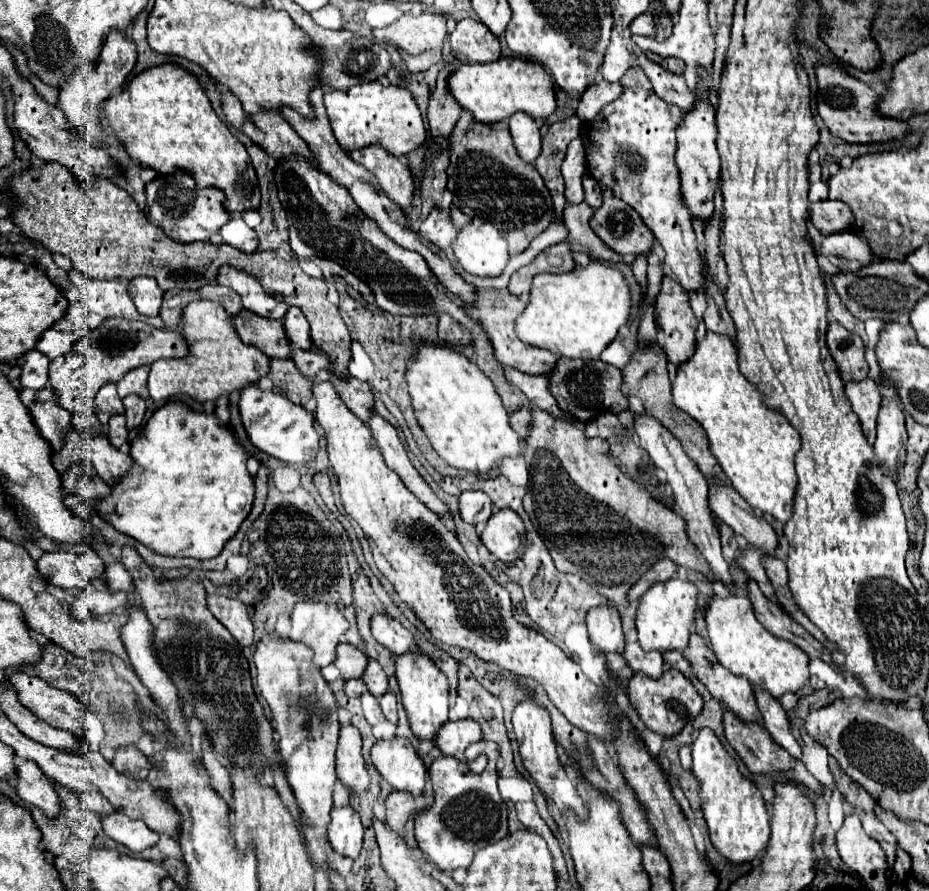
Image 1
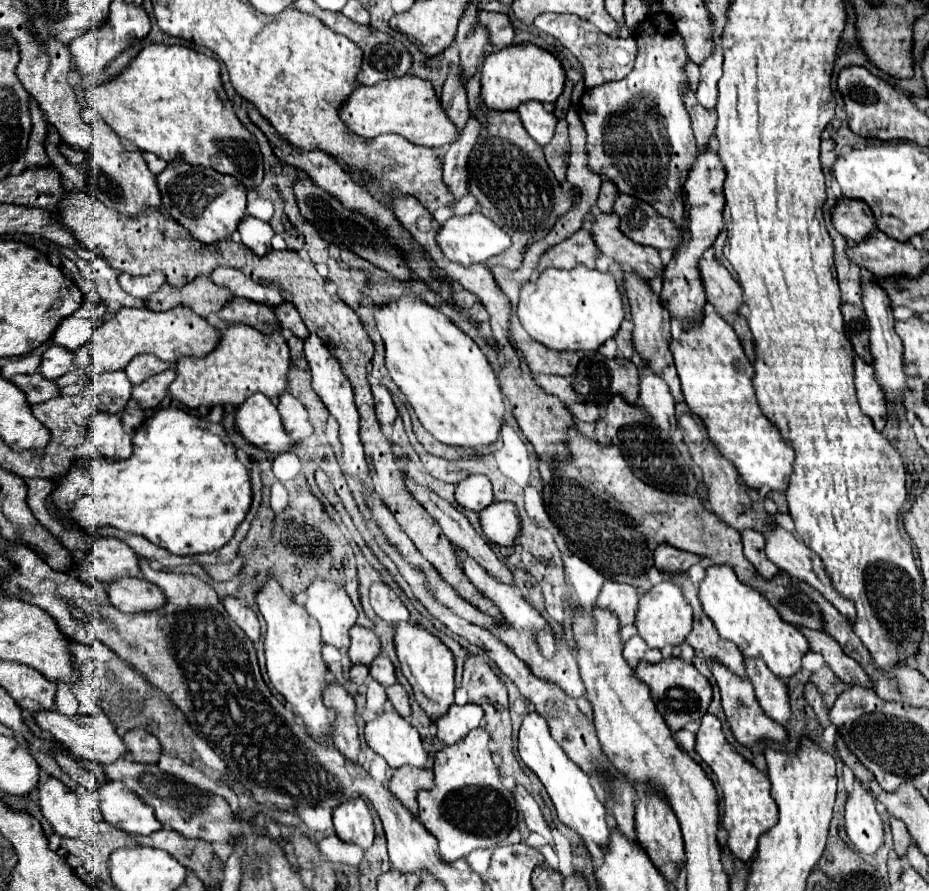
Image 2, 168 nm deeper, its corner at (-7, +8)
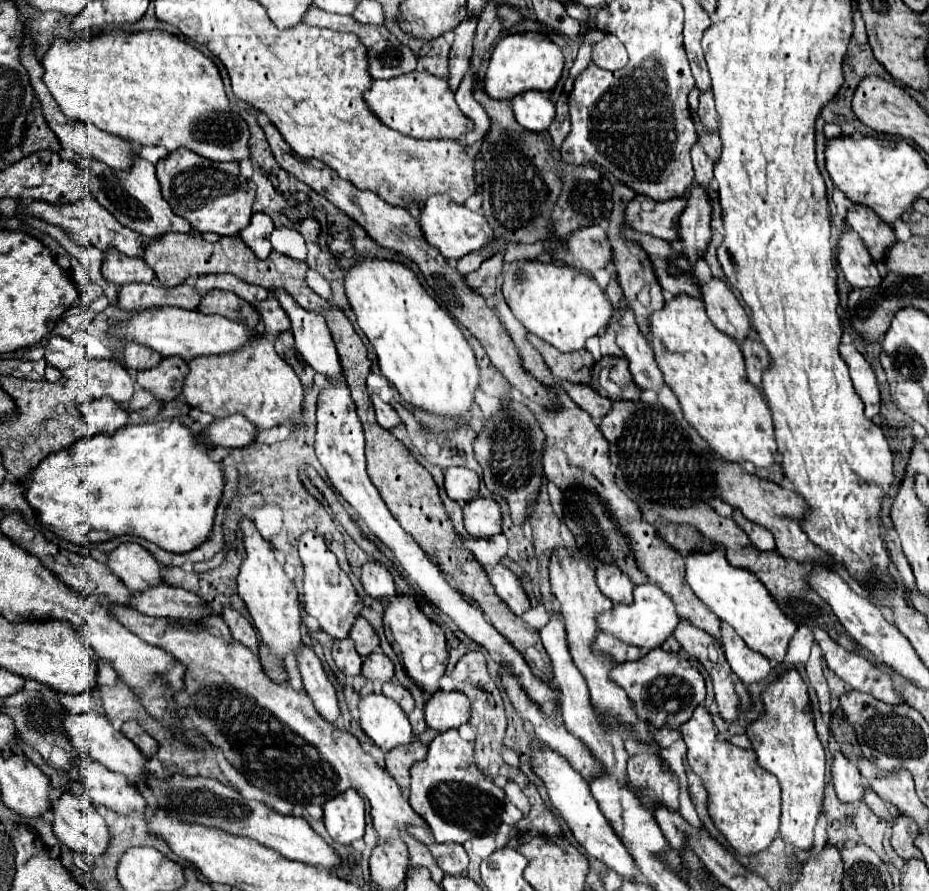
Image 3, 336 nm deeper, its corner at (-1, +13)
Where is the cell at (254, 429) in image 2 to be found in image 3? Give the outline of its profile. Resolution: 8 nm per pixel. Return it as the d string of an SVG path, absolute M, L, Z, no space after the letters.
M242 415L216 419L204 427L198 437L194 437L194 433L190 433L190 429L178 419L126 425L112 435L92 435L72 443L64 451L48 455L38 467L32 469L24 497L34 509L40 525L70 543L104 543L120 535L136 535L160 545L170 553L186 553L208 539L210 525L224 489L220 463L208 457L206 447L242 449L248 447L254 437L256 431L250 427L250 423L246 423L246 419L242 419Z

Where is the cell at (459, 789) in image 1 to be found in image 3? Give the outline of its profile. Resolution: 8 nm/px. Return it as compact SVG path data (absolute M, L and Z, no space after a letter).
M456 729L438 733L428 745L428 755L410 767L410 805L430 825L438 843L464 843L472 837L492 833L500 825L504 791L476 769L472 743L460 739Z

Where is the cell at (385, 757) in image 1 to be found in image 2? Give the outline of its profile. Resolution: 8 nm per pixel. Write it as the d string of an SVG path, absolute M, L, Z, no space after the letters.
M382 712L364 730L366 744L380 754L390 768L414 766L426 768L428 752L414 726L410 726L398 712Z

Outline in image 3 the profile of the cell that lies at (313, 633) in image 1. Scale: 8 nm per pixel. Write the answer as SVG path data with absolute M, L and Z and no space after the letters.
M302 533L298 539L298 553L304 567L304 611L310 617L316 617L320 621L320 627L330 637L348 637L350 627L354 625L356 617L360 615L360 609L364 607L364 599L356 593L350 577L338 567L336 555L328 549L328 545L318 533Z

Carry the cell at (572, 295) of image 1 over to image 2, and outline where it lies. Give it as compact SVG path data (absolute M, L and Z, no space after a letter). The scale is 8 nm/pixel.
M576 266L572 270L546 268L534 282L522 288L518 302L518 318L524 330L536 342L552 350L598 350L608 338L616 336L624 320L624 304L618 284L610 272L600 272L596 268L586 268L586 266Z

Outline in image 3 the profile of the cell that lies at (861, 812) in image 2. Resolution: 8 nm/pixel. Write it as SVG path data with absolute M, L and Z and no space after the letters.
M840 751L834 753L832 783L838 797L846 803L858 803L864 797L864 781L858 767L848 761Z

